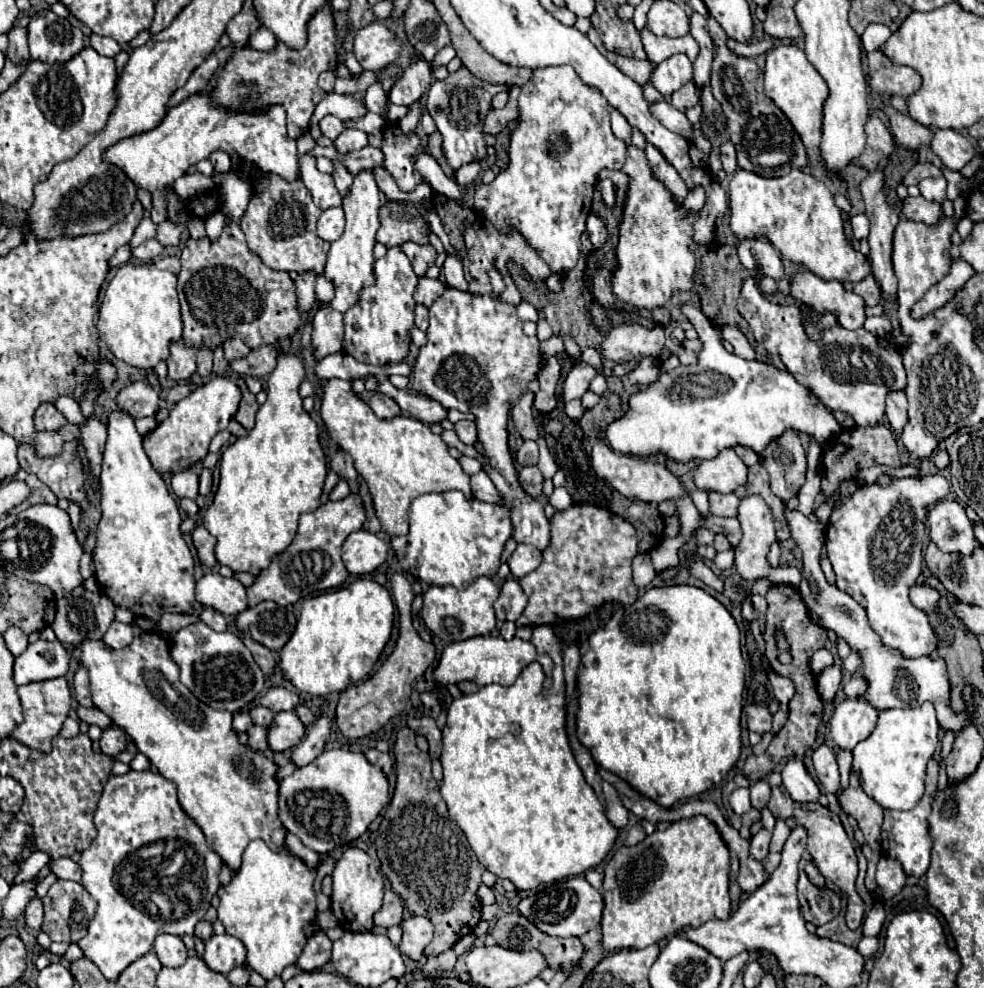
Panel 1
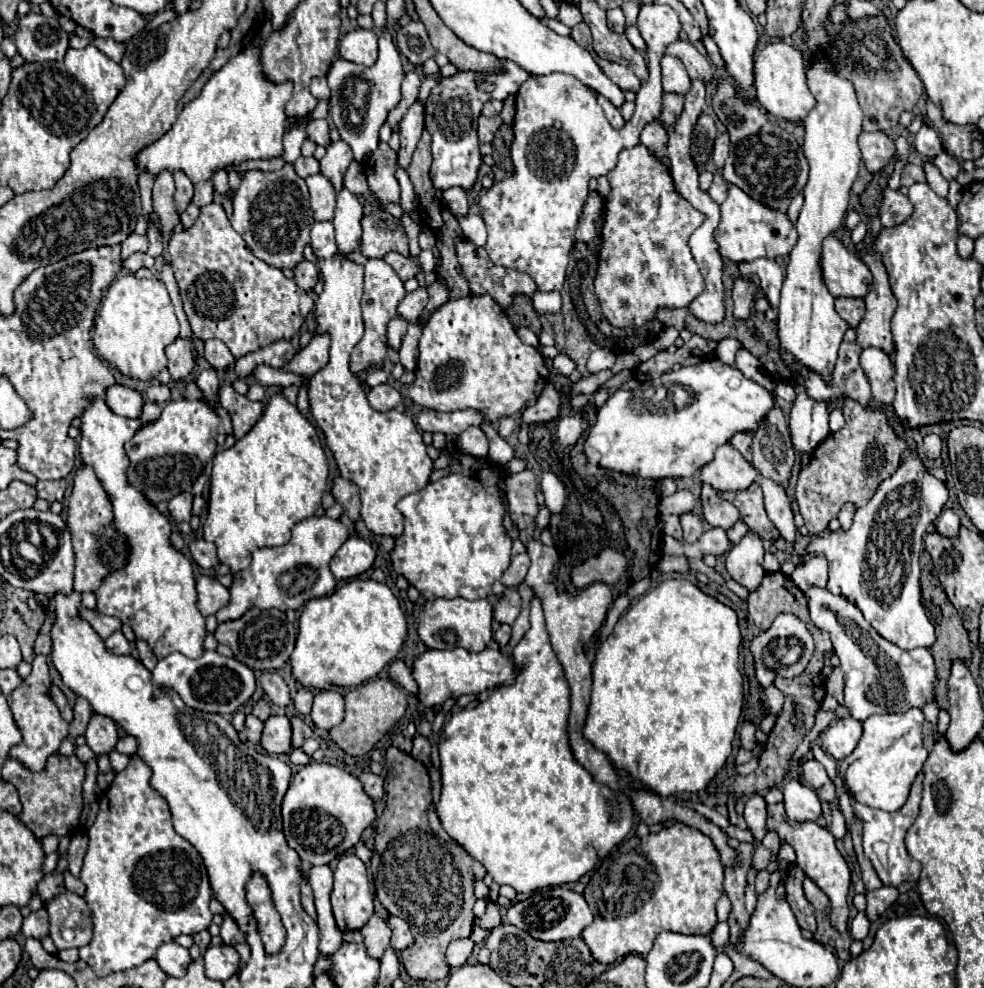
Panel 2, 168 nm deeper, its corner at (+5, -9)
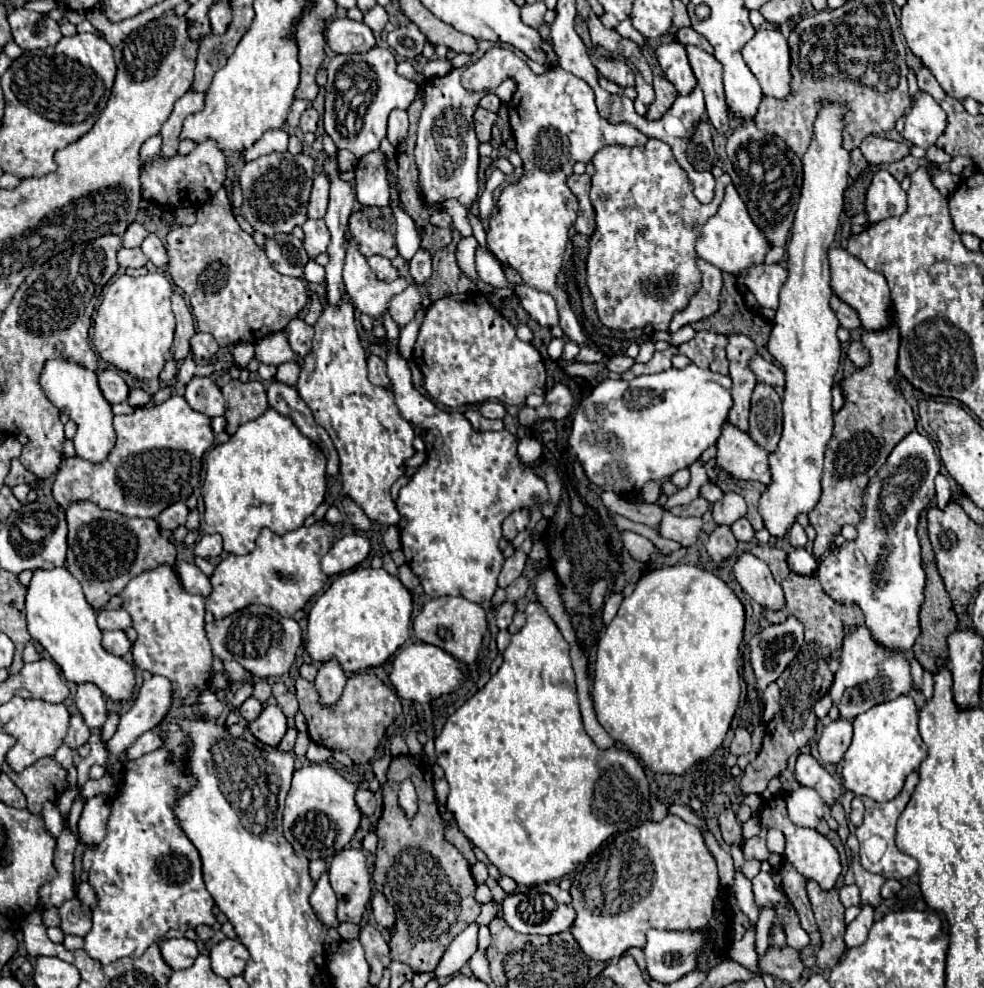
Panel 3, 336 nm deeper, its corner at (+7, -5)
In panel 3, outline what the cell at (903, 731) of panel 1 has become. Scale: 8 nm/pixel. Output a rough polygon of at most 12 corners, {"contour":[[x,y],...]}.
{"contour":[[910,696],[854,720],[846,790],[894,800],[926,758]]}

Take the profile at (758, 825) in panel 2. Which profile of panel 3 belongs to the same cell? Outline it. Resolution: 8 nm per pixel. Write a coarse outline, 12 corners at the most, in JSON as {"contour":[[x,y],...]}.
{"contour":[[760,836],[746,840],[744,858],[766,860],[770,852]]}

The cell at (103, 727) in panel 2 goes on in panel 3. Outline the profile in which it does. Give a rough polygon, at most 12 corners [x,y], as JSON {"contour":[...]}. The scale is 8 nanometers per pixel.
{"contour":[[80,684],[76,706],[90,732],[102,730],[108,708],[94,684]]}

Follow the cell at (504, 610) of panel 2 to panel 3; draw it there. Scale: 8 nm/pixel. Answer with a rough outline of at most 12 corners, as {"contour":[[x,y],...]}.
{"contour":[[520,576],[506,588],[506,602],[518,602],[528,590],[528,578]]}

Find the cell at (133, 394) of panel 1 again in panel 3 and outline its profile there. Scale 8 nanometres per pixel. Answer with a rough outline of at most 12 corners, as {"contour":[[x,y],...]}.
{"contour":[[114,370],[98,374],[100,390],[110,404],[128,400],[130,388]]}

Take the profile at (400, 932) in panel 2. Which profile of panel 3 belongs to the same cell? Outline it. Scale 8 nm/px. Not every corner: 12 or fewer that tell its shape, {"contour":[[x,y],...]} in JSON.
{"contour":[[376,892],[372,912],[380,926],[394,928],[396,912]]}

